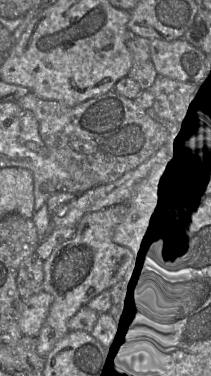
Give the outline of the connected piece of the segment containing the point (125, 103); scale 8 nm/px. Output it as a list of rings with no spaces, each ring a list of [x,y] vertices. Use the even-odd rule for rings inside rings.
[[[115,90],[88,99],[73,107],[68,107],[55,100],[42,99],[31,92],[21,97],[17,102],[22,108],[35,115],[44,144],[52,157],[70,174],[69,179],[60,181],[56,185],[50,182],[43,183],[41,190],[48,195],[55,192],[80,195],[98,185],[114,182],[156,153],[167,134],[164,124],[150,116],[134,100],[121,96]]]

